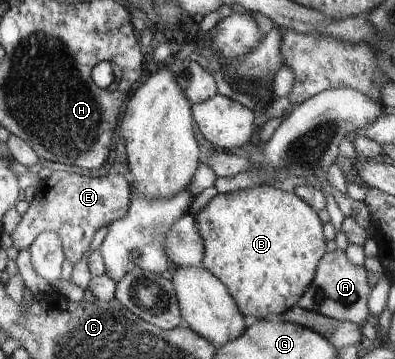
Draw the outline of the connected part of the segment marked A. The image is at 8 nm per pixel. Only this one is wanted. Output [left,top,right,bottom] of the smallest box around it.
[298,249,373,327]

